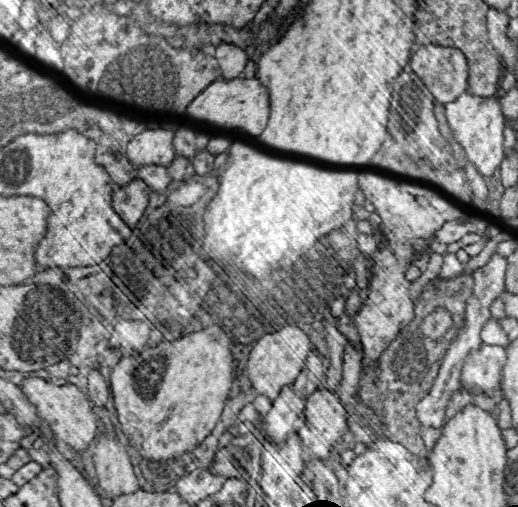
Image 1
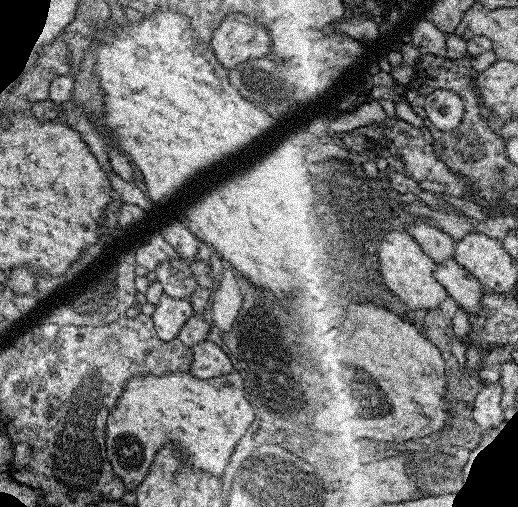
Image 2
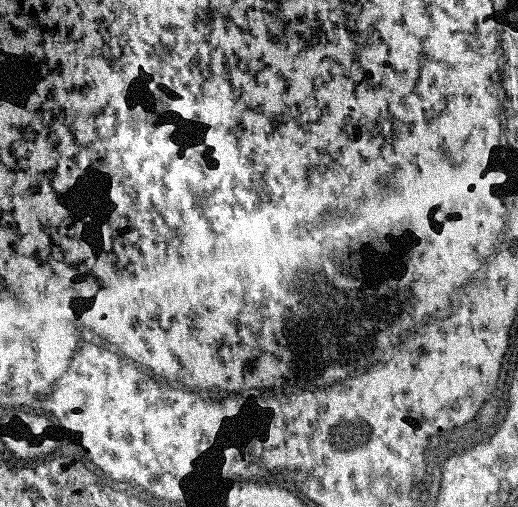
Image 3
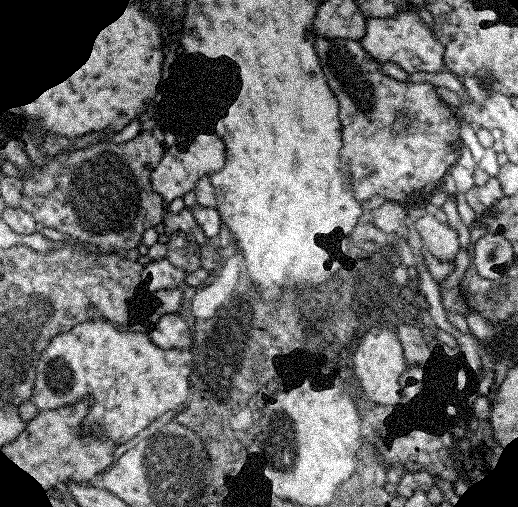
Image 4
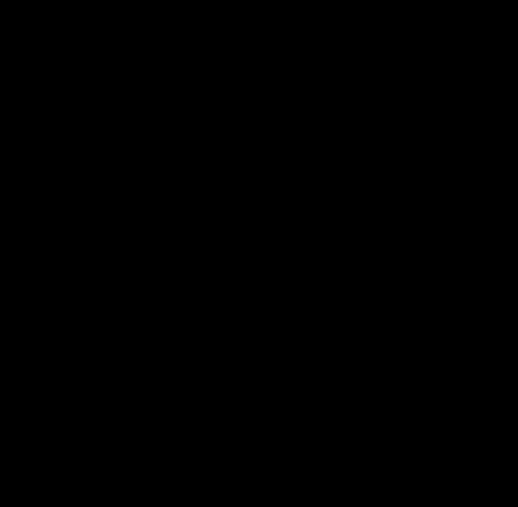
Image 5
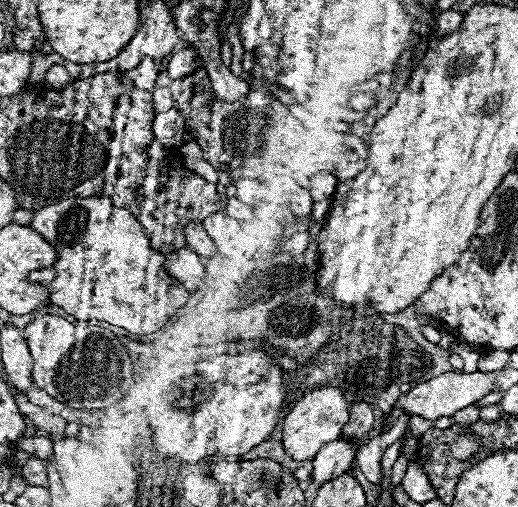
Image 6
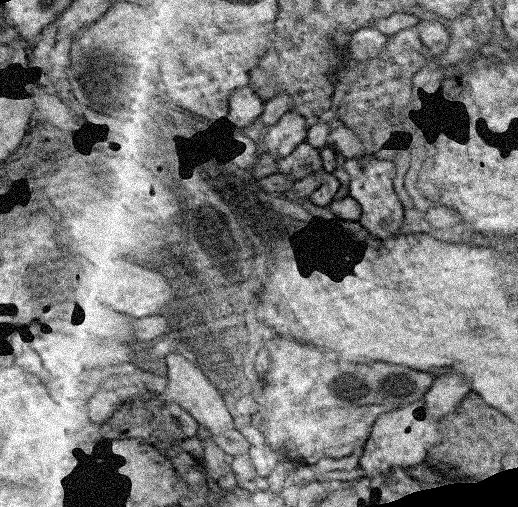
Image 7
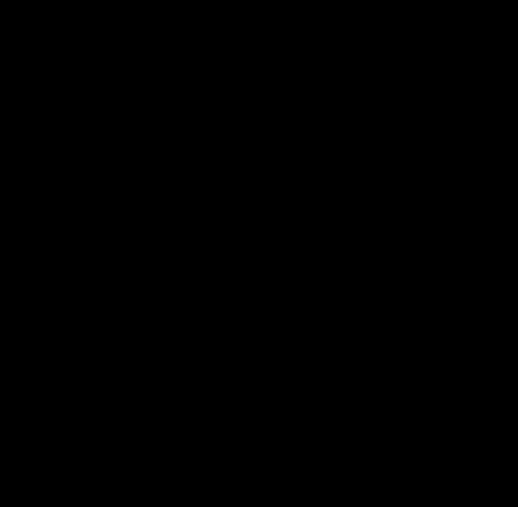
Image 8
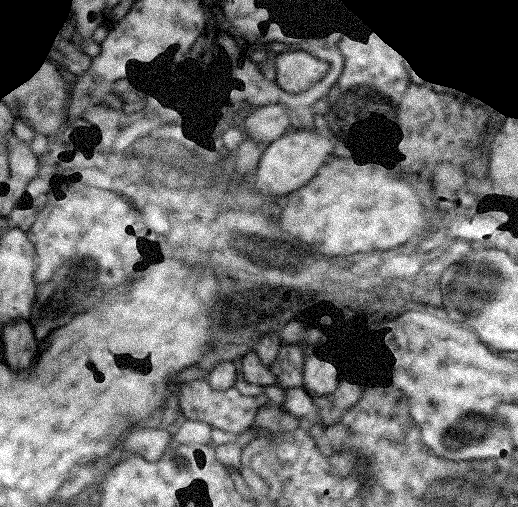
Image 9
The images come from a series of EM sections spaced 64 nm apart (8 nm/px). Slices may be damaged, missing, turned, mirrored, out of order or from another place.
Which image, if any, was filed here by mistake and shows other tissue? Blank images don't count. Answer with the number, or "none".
3

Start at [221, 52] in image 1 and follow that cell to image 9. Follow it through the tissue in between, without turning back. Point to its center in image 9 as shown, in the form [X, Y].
[150, 443]

